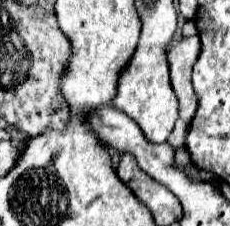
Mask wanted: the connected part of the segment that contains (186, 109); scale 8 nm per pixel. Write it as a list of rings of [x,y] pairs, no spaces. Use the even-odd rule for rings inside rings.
[[[199,35],[193,37],[183,37],[179,43],[175,43],[167,51],[167,61],[169,61],[169,71],[171,71],[171,87],[179,99],[179,117],[191,123],[199,99],[193,91],[191,85],[191,69],[195,61],[199,59],[201,53],[201,41]]]

